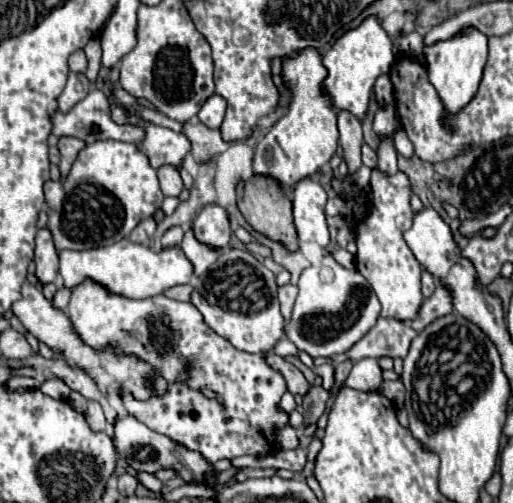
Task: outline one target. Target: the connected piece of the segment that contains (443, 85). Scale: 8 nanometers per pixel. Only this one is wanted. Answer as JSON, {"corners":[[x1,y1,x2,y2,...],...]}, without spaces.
{"corners":[[464,30,460,36,448,42,436,42,434,46,424,48,428,60,428,80,436,88,442,104,444,104,444,118,456,116,460,108,464,108,478,92,482,70,488,60,488,38,478,30]]}

